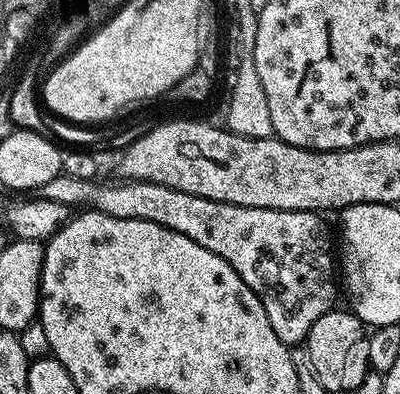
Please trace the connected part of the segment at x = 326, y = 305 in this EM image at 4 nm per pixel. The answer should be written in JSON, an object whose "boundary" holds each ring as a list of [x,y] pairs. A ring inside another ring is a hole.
{"boundary":[[[121,182],[119,184],[117,188],[107,188],[104,190],[103,204],[101,204],[102,212],[118,220],[148,220],[149,222],[157,222],[177,234],[185,234],[185,238],[193,238],[193,242],[197,242],[197,246],[205,246],[205,250],[225,258],[225,262],[229,262],[229,266],[233,266],[233,270],[237,270],[239,277],[258,294],[259,300],[265,306],[265,314],[269,318],[269,326],[273,326],[273,334],[277,334],[277,338],[281,338],[283,344],[288,346],[296,346],[295,344],[302,345],[306,341],[313,324],[322,315],[336,307],[335,280],[337,284],[337,256],[336,253],[335,256],[331,253],[331,236],[327,233],[326,226],[323,225],[322,219],[324,217],[320,213],[283,212],[280,208],[250,208],[241,204],[226,204],[220,200],[210,200],[209,198],[201,198],[193,194],[185,194],[181,190],[173,190],[169,186],[157,186],[156,184],[141,184],[138,182]]]}

